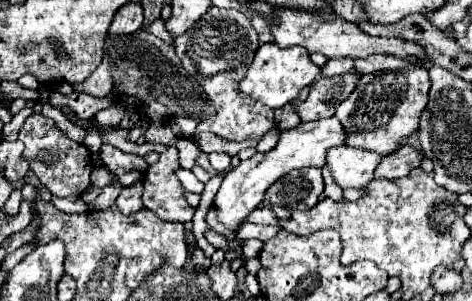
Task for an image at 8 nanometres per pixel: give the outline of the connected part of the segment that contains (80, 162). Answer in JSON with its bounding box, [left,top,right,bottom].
[20,112,92,198]

